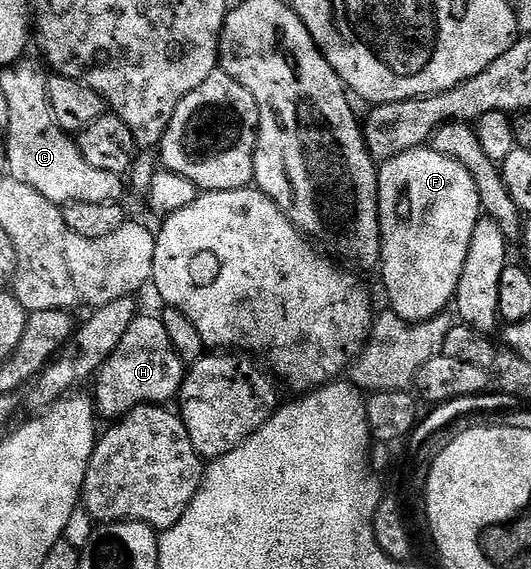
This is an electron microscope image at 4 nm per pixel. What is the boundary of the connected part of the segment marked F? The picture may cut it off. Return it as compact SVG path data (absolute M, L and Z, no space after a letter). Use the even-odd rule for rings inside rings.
M431 148L407 150L398 156L389 158L379 167L378 173L380 176L378 180L378 204L380 205L380 257L378 265L380 265L380 274L384 277L384 290L388 293L389 304L387 305L402 321L419 323L435 319L438 313L446 309L447 306L449 309L453 305L458 280L462 276L462 268L466 262L466 252L470 246L470 236L474 234L474 224L482 217L479 188L476 186L476 181L473 180L471 172L461 162L450 156L442 156L442 152Z

